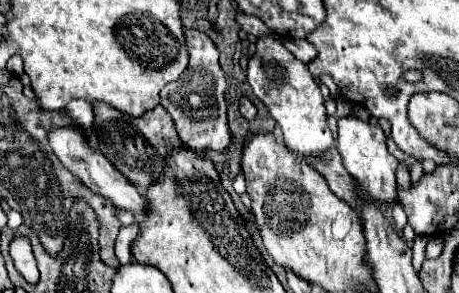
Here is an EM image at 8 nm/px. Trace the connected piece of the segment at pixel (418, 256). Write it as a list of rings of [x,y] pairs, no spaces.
[[[417,236],[413,242],[413,268],[417,268],[417,272],[421,270],[421,264],[425,260],[425,246],[427,246],[427,236]]]

